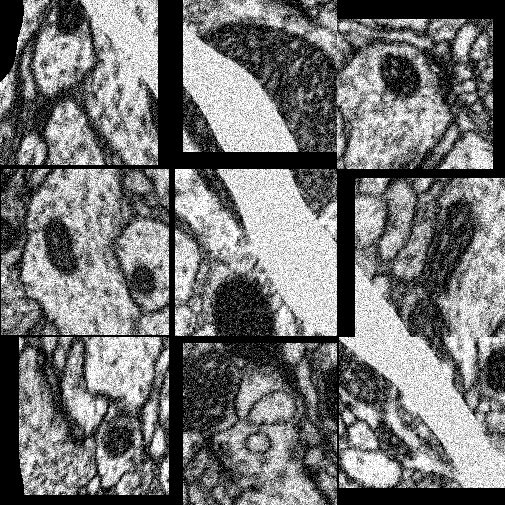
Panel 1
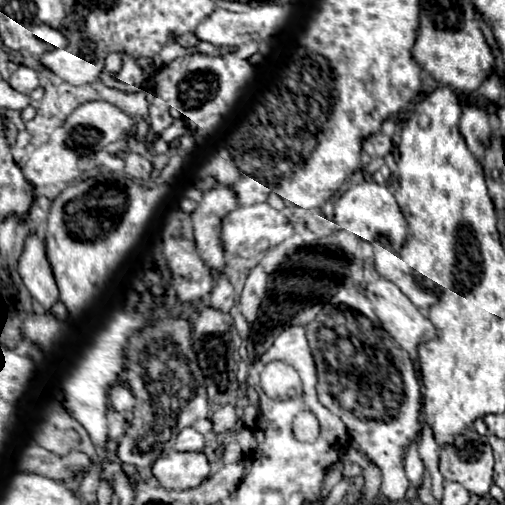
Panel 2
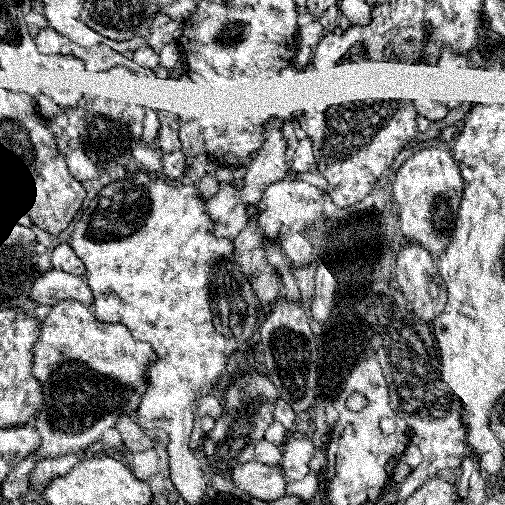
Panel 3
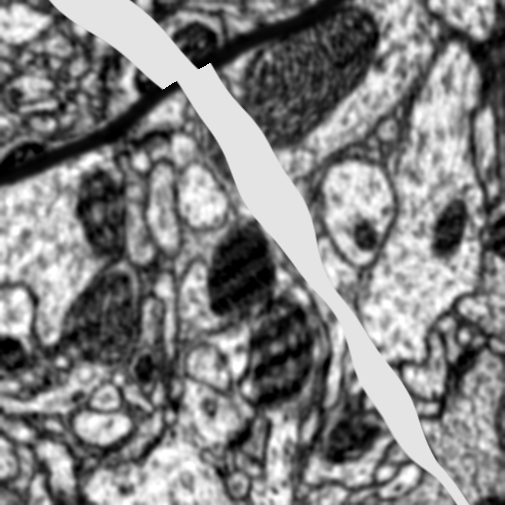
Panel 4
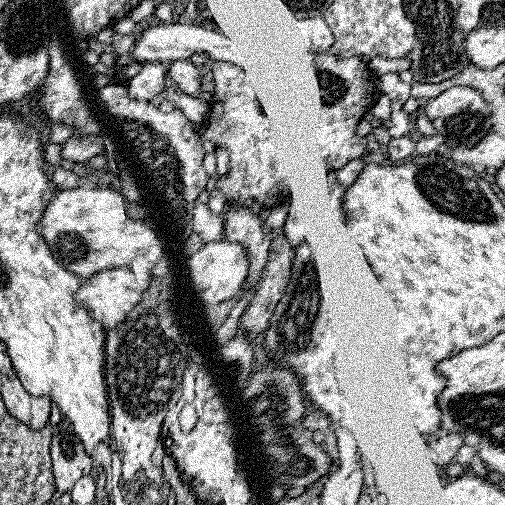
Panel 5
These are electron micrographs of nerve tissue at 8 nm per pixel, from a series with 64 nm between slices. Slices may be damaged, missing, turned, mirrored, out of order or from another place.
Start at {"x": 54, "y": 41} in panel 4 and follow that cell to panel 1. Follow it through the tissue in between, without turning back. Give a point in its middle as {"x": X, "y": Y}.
{"x": 478, "y": 50}

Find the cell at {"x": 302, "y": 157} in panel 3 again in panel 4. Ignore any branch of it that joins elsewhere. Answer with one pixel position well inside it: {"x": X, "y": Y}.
{"x": 179, "y": 150}

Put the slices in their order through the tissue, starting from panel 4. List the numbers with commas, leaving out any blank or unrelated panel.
4, 1, 2, 5, 3

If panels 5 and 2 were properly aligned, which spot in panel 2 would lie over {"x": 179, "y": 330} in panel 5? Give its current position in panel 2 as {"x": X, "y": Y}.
{"x": 333, "y": 291}

